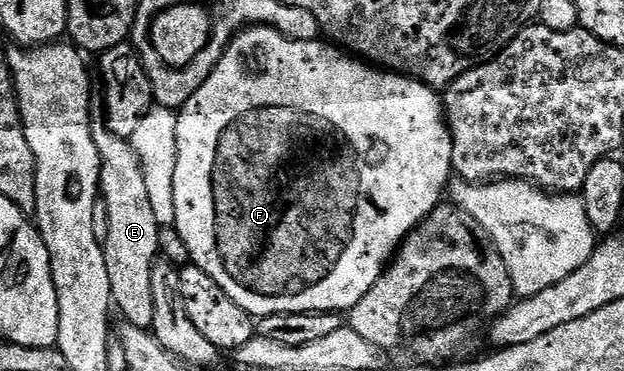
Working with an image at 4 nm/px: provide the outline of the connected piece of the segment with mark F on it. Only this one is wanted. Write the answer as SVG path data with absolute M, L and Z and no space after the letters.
M248 26L236 34L223 50L213 73L178 112L177 165L173 176L174 229L188 245L191 263L205 269L205 273L209 273L209 277L213 277L213 281L217 281L217 285L252 317L306 311L350 312L357 301L373 289L408 233L440 206L442 199L439 198L442 195L444 198L453 178L451 131L436 88L338 53L343 54L323 41L306 43L285 37L273 27Z

